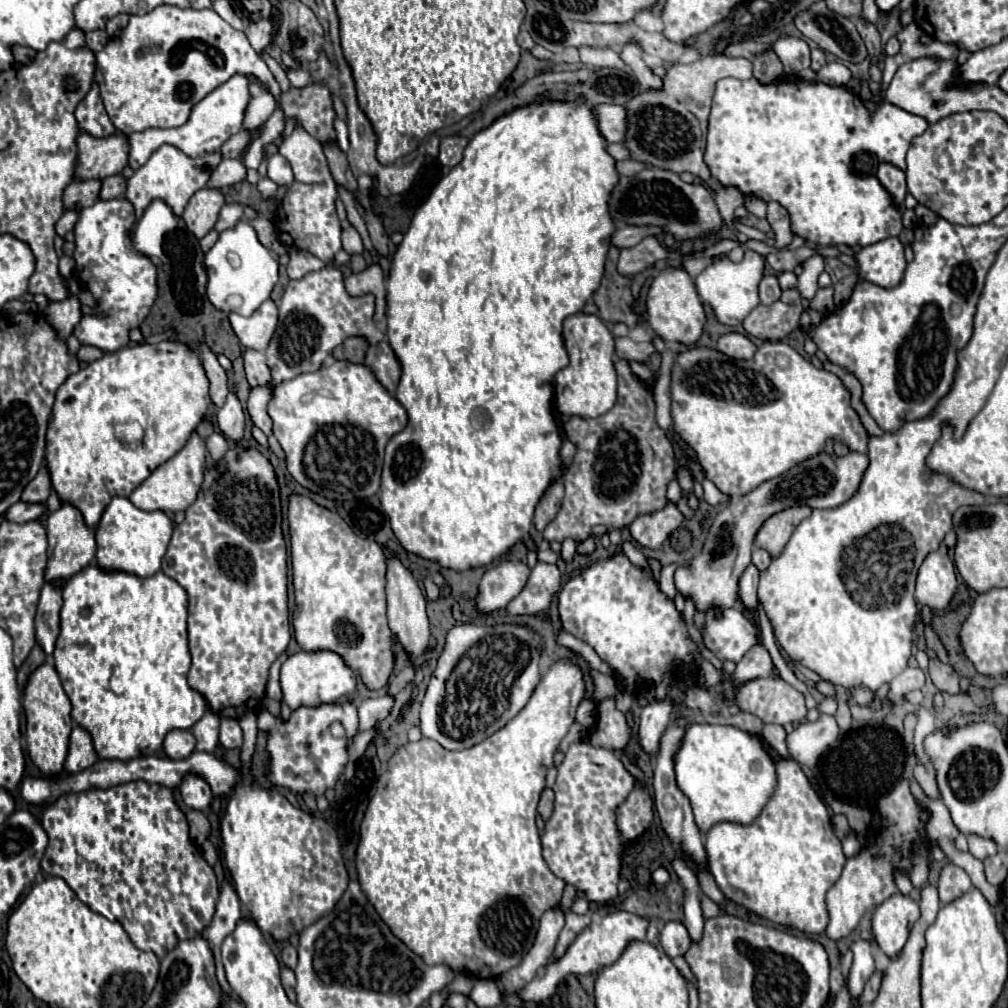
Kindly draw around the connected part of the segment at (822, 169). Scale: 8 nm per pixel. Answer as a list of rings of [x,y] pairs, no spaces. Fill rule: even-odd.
[[[754,77],[748,79],[748,81],[740,81],[740,79],[720,79],[716,83],[716,93],[714,93],[714,101],[712,101],[712,111],[710,111],[710,119],[708,119],[708,149],[706,149],[706,165],[710,167],[710,173],[726,187],[738,187],[744,195],[756,195],[764,201],[778,201],[780,205],[784,205],[792,217],[792,233],[796,237],[802,237],[806,239],[808,243],[812,245],[848,245],[848,247],[854,247],[854,245],[860,245],[860,247],[866,247],[866,245],[872,245],[872,243],[878,243],[886,237],[896,237],[900,231],[902,231],[902,213],[900,209],[892,203],[892,197],[884,191],[884,187],[880,187],[880,181],[872,175],[856,175],[852,171],[852,157],[858,155],[858,153],[874,153],[880,163],[892,163],[896,165],[898,169],[906,169],[906,151],[910,147],[910,141],[914,139],[914,135],[922,135],[926,131],[928,123],[924,117],[918,117],[918,115],[912,115],[904,109],[900,109],[895,105],[885,101],[880,103],[874,111],[870,111],[854,93],[850,93],[848,89],[844,87],[830,87],[830,85],[824,85],[824,83],[808,83],[808,81],[802,81],[802,79],[792,79],[792,81],[776,81],[776,83],[770,83],[770,85],[760,85]]]

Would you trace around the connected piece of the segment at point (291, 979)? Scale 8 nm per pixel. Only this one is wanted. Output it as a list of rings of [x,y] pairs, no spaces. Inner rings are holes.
[[[284,967],[284,969],[282,969],[282,987],[284,987],[284,991],[286,991],[286,995],[288,995],[288,999],[290,999],[290,1001],[296,1001],[294,985],[296,985],[294,971],[292,971],[292,969],[288,969],[288,967]]]

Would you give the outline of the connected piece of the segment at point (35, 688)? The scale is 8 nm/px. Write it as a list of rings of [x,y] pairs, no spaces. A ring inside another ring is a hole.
[[[50,661],[42,663],[28,677],[28,683],[24,687],[22,707],[24,707],[24,713],[26,713],[26,743],[28,743],[28,755],[30,755],[32,763],[44,775],[62,773],[66,753],[68,753],[70,729],[72,729],[70,699],[64,693],[60,677],[58,677],[58,673],[56,673],[56,669],[54,669],[54,665]]]

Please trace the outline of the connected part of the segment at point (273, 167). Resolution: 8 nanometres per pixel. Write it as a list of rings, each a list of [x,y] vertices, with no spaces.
[[[276,153],[276,155],[272,155],[272,157],[268,159],[268,177],[270,177],[276,185],[284,185],[284,187],[288,187],[288,185],[294,183],[292,167],[290,167],[290,163],[288,163],[280,153]]]

